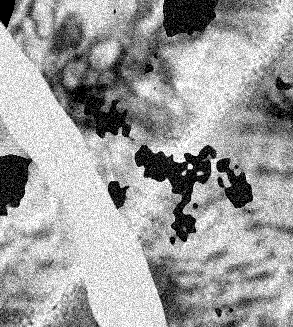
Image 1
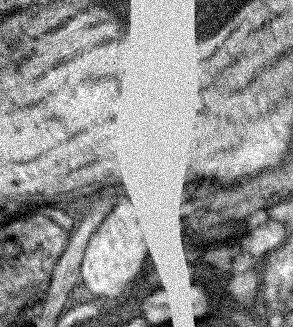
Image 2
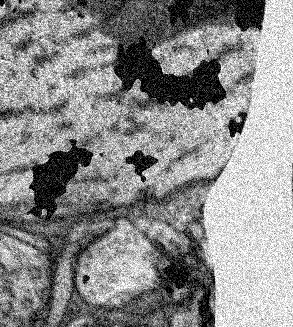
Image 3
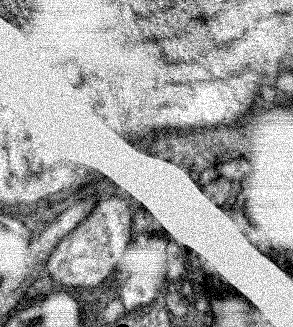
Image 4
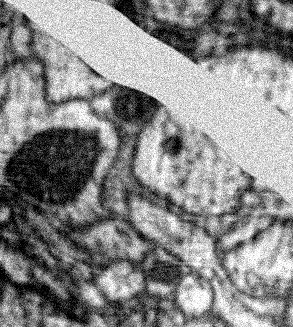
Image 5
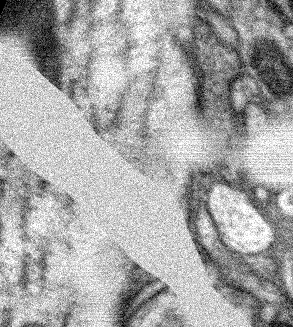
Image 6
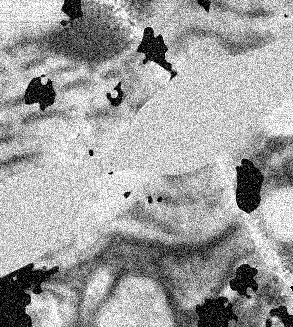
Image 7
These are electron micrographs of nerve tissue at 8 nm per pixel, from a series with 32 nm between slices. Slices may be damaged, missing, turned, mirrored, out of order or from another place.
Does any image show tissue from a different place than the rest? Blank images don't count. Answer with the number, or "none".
5

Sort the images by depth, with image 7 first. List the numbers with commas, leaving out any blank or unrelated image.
7, 6, 4, 2, 3, 1

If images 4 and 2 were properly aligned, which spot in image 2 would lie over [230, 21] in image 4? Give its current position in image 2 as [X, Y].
[273, 32]

